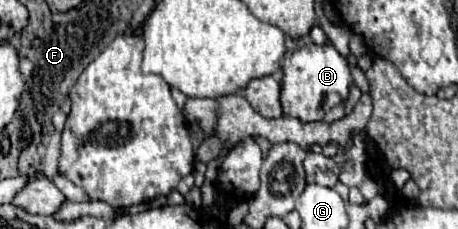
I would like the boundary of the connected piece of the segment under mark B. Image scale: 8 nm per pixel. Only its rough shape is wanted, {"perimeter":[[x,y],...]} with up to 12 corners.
{"perimeter":[[308,43],[284,67],[286,117],[322,121],[348,99],[348,61]]}

